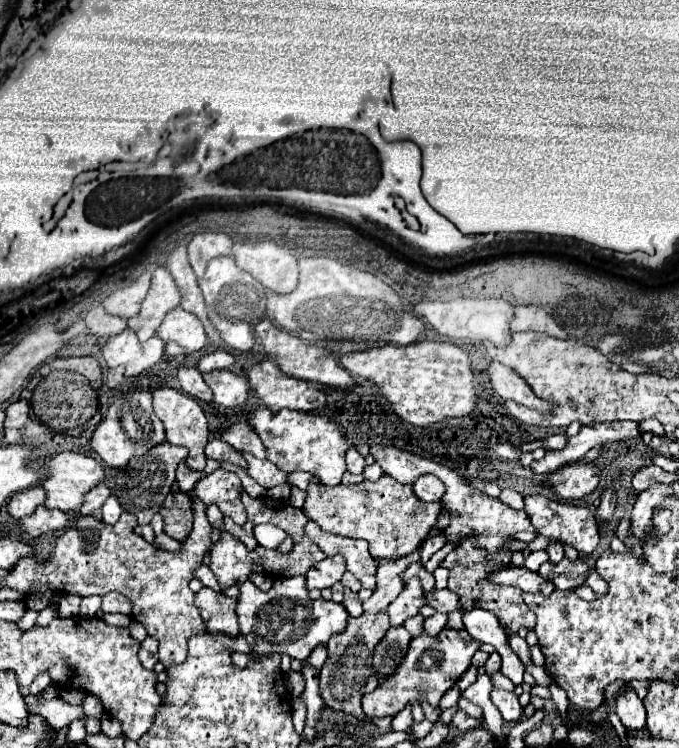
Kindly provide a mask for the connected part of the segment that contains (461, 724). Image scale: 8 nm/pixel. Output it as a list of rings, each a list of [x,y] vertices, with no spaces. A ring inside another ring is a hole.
[[[461,709],[455,713],[455,717],[453,717],[453,721],[451,721],[459,731],[467,731],[467,729],[473,729],[473,725],[481,725],[481,721],[477,721],[477,719],[473,719],[473,717],[469,717],[467,713],[463,713]]]

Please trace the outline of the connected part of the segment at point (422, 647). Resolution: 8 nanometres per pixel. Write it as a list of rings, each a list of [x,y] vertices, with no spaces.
[[[443,629],[439,635],[419,635],[411,641],[409,653],[397,673],[393,677],[387,677],[373,693],[367,693],[361,699],[361,707],[367,719],[375,717],[387,717],[395,715],[401,709],[405,709],[407,703],[423,701],[427,699],[431,705],[439,705],[443,693],[453,687],[459,677],[467,671],[471,665],[473,653],[481,647],[479,641],[475,641],[465,629]]]

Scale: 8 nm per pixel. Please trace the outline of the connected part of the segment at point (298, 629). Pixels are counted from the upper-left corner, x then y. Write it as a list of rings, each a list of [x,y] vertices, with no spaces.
[[[305,575],[279,577],[269,591],[257,589],[251,581],[237,583],[237,617],[241,635],[247,637],[255,655],[263,653],[287,653],[293,659],[305,661],[317,645],[327,645],[333,635],[339,635],[347,627],[349,613],[343,603],[325,601],[323,597],[311,599],[305,587]]]

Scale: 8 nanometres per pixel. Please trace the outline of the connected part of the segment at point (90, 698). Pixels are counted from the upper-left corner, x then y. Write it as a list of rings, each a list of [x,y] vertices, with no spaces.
[[[91,693],[85,695],[83,711],[87,713],[87,717],[95,717],[95,719],[103,719],[103,715],[105,715],[103,713],[103,707],[101,707],[101,701],[95,695],[91,695]]]

